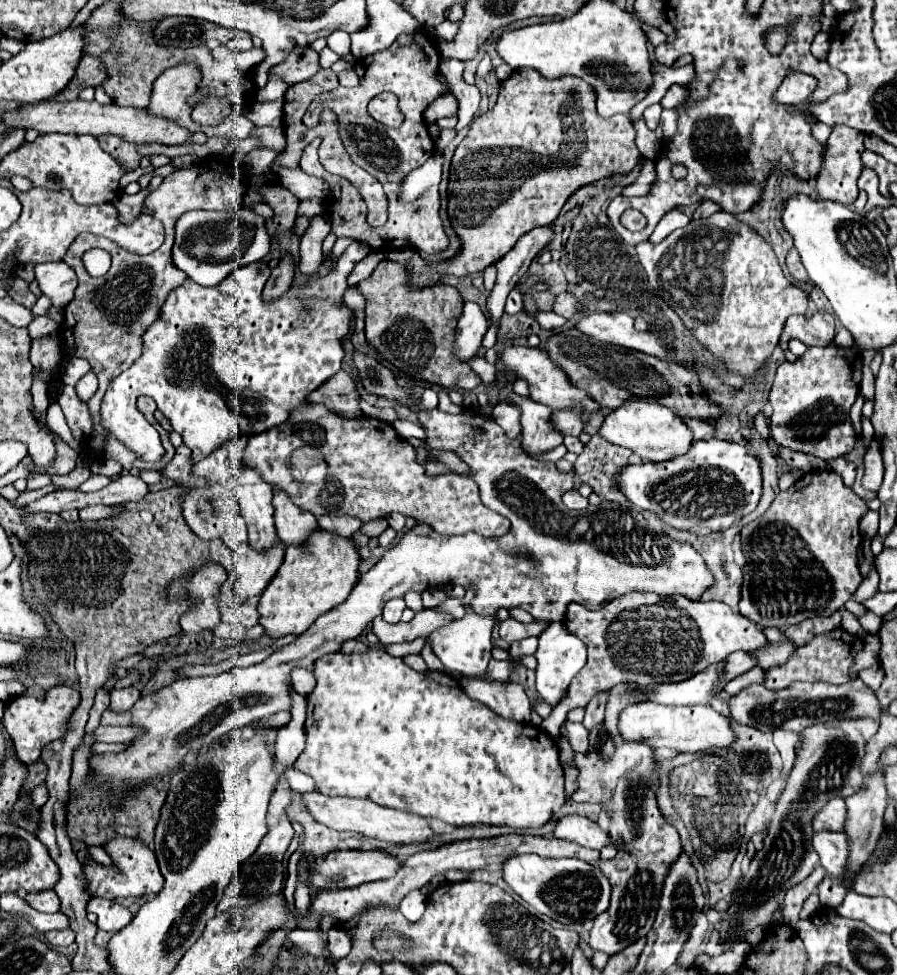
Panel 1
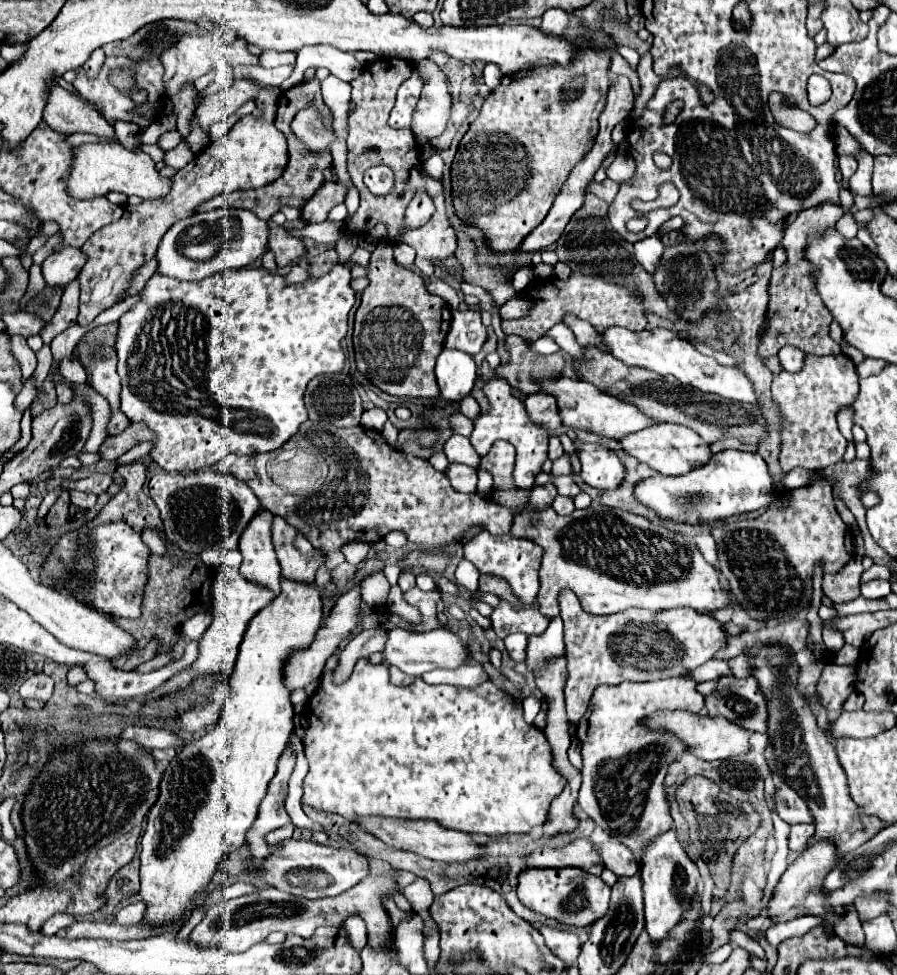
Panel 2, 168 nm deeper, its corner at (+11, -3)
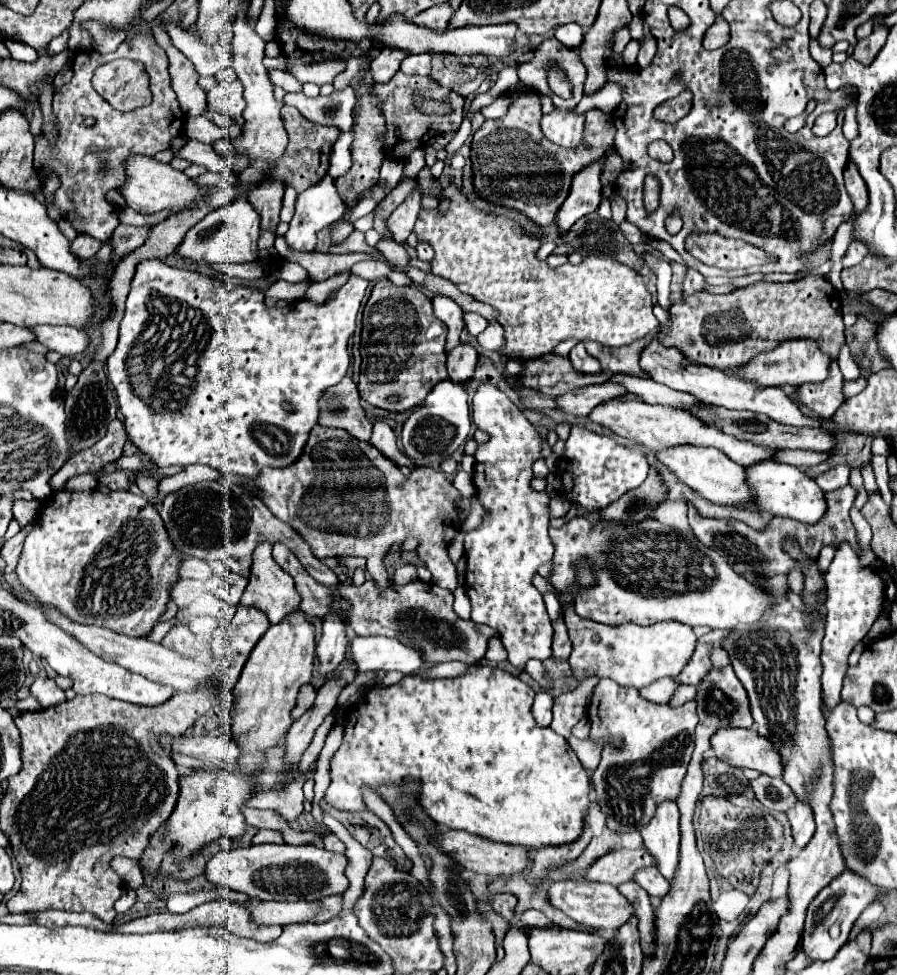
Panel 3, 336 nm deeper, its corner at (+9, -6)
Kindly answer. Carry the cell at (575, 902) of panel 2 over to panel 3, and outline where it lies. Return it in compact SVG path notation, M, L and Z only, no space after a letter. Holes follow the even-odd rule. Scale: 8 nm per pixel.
M552 881L548 887L548 899L550 903L560 909L564 915L572 917L576 923L590 927L590 929L618 929L624 925L624 921L634 915L632 905L618 893L612 885L600 885L590 881Z

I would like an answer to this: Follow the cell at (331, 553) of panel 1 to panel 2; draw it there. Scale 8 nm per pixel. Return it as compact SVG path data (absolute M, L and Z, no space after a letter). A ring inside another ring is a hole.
M282 580L282 594L278 598L274 598L270 602L270 606L266 606L266 610L260 610L260 614L254 616L254 622L250 622L250 626L246 630L246 638L242 640L242 646L240 646L240 654L238 654L238 660L236 660L234 674L228 680L230 692L228 692L224 708L222 708L220 720L216 722L216 726L204 738L200 738L198 742L182 748L178 752L178 756L168 764L168 768L164 770L162 782L160 782L160 798L148 814L148 824L146 824L146 830L142 834L142 852L140 852L140 880L142 880L140 896L148 904L144 922L170 922L170 918L182 918L182 914L188 912L192 898L196 898L200 894L200 890L204 890L208 886L208 882L212 880L212 876L214 876L220 860L224 858L224 854L230 852L230 850L240 848L246 842L246 832L250 830L254 818L258 816L258 806L260 806L262 798L266 796L268 782L276 774L276 762L278 762L282 750L286 748L286 744L290 740L290 734L294 730L294 710L292 710L292 702L290 702L292 692L284 684L284 666L296 650L306 650L310 646L310 642L314 642L314 636L316 636L320 624L322 624L322 602L320 602L318 586L316 584L300 584L300 582L292 582L292 580Z

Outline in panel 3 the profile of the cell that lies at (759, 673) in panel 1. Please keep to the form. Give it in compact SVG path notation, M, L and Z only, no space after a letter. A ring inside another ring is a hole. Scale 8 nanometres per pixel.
M682 685L682 687L672 695L670 705L682 705L682 703L692 701L692 699L696 699L696 687L692 687L692 685Z

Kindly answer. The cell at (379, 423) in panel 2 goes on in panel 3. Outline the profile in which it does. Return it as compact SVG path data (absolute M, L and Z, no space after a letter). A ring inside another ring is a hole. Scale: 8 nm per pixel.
M374 421L374 427L372 427L372 437L370 437L370 443L380 449L388 459L392 459L396 465L408 465L410 469L416 467L416 463L412 463L398 447L396 443L396 435L392 431L392 427L386 423L386 421Z

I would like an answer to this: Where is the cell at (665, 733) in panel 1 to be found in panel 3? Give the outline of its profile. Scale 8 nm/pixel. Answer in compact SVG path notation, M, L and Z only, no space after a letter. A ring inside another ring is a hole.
M724 727L712 735L712 751L734 767L756 769L770 777L782 775L782 761L772 743L754 729Z

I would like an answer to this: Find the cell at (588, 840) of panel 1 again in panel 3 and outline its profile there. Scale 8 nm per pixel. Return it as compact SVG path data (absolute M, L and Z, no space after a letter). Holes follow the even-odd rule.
M648 867L648 869L638 869L634 881L648 891L648 895L652 895L654 899L662 899L668 891L670 891L670 883L658 873L656 867Z

